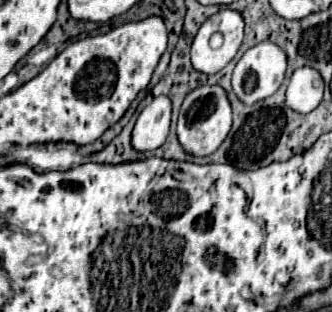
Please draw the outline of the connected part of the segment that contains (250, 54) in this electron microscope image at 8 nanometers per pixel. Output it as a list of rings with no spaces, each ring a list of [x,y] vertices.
[[[259,43],[245,51],[233,69],[231,85],[243,105],[271,97],[283,83],[287,57],[275,43]]]

